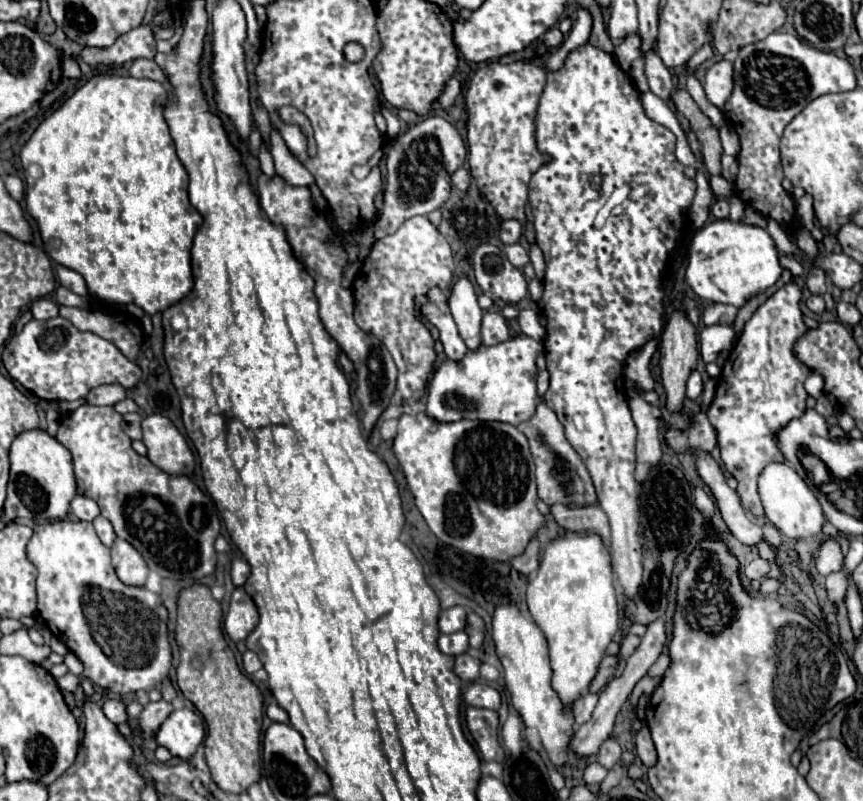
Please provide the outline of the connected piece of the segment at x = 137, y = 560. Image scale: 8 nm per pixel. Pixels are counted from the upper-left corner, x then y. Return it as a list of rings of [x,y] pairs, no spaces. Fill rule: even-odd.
[[[115,538],[111,546],[111,564],[123,584],[131,586],[143,586],[147,578],[147,564],[143,556],[127,542],[121,538]]]

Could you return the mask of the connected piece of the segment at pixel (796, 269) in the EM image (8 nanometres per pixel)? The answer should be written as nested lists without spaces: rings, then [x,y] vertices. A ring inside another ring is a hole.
[[[779,254],[779,262],[781,262],[781,266],[787,268],[793,276],[801,276],[801,274],[803,274],[803,266],[801,266],[801,262],[795,260],[795,258],[789,258],[789,256],[785,256],[785,254]]]

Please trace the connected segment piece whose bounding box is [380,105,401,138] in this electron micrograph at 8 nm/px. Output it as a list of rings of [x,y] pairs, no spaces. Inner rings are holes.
[[[381,105],[380,112],[386,121],[386,135],[390,138],[395,138],[400,132],[400,120],[398,116],[390,112],[386,107]]]

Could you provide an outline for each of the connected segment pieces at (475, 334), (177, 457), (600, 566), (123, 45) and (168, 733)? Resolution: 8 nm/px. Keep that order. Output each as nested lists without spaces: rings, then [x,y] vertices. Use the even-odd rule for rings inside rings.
[[[461,274],[453,286],[451,286],[451,294],[449,294],[449,308],[453,314],[453,320],[459,328],[459,336],[463,338],[463,342],[467,344],[469,350],[477,348],[481,344],[481,318],[483,318],[483,310],[477,304],[477,294],[475,288],[471,284],[471,280],[467,278],[467,274]]]
[[[149,414],[141,420],[143,444],[147,446],[147,458],[161,470],[169,474],[193,474],[193,454],[173,426],[173,422],[161,414]]]
[[[581,530],[565,532],[565,536],[551,540],[545,546],[537,576],[529,580],[527,604],[535,624],[549,642],[553,688],[565,704],[573,704],[581,692],[587,692],[597,674],[597,664],[619,628],[611,552],[603,538]]]
[[[151,22],[141,24],[127,34],[119,36],[109,48],[83,48],[79,56],[89,66],[123,66],[129,60],[137,58],[153,58],[157,54],[157,38],[155,26]]]
[[[177,708],[159,728],[155,740],[159,746],[165,746],[171,752],[171,756],[189,760],[189,756],[193,756],[193,752],[203,742],[203,736],[205,736],[205,728],[201,716],[193,710]]]

